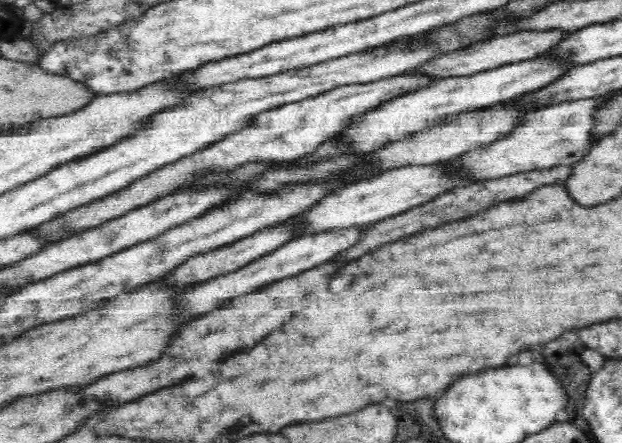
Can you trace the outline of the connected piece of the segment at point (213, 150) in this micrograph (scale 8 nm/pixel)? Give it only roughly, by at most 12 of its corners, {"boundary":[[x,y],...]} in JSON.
{"boundary":[[409,71],[262,112],[123,189],[43,222],[77,235],[201,172],[293,160],[359,114],[439,81]]}

